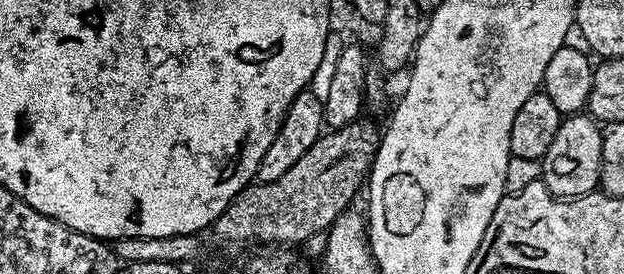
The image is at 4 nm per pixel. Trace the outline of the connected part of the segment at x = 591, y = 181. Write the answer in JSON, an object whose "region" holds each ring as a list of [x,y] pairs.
{"region":[[[581,112],[569,114],[558,128],[558,136],[554,136],[554,144],[546,148],[544,157],[539,159],[539,177],[544,186],[556,198],[580,198],[583,194],[591,194],[600,185],[600,165],[602,164],[601,123],[591,114]]]}

